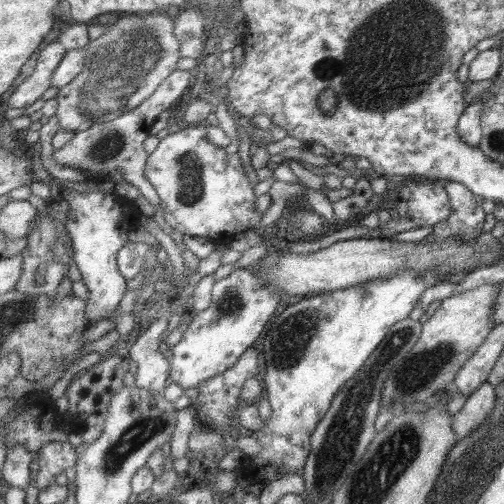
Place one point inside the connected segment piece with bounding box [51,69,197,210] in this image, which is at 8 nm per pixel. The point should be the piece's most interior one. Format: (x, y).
(111, 144)

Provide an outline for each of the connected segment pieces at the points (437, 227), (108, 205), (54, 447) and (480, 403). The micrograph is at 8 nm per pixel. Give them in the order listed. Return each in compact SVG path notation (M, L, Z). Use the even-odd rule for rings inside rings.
M447 182L444 190L452 214L435 224L424 240L431 243L455 237L457 241L469 243L469 240L477 237L483 228L485 214L481 208L482 198L473 195L473 192L457 182Z
M68 191L64 200L69 203L69 216L64 226L71 238L73 260L80 272L80 281L87 288L89 298L84 305L85 320L89 326L93 326L97 320L108 319L112 312L116 312L126 292L126 281L117 270L116 254L128 242L127 234L140 227L141 214L133 202L123 200L114 193Z
M49 442L37 448L31 462L34 485L38 490L61 480L65 469L76 463L76 451L69 442Z
M485 381L468 395L461 409L451 416L450 428L456 438L471 435L484 418L489 417L494 404L494 386Z

